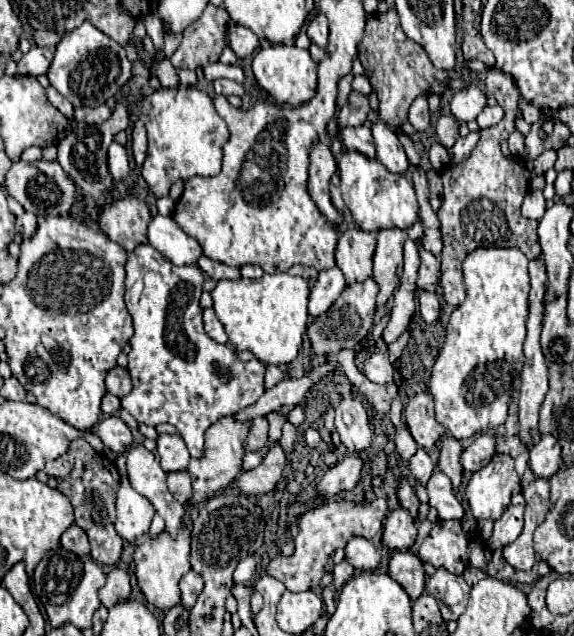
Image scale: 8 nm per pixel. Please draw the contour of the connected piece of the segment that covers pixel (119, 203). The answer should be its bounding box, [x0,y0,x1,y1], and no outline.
[97,194,151,250]

